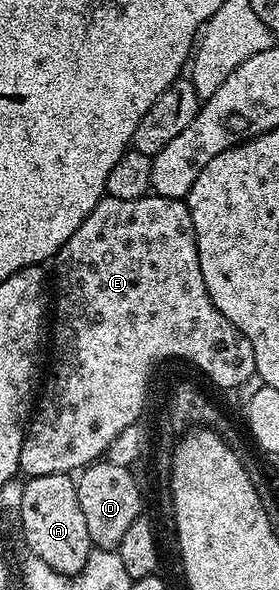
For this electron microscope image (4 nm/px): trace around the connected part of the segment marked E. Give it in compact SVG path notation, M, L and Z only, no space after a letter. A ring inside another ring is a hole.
M148 194L141 198L126 200L125 198L113 198L104 195L102 200L93 206L89 218L81 222L81 226L61 246L61 250L53 257L55 264L55 276L53 272L53 356L55 361L50 361L49 375L45 380L45 387L37 400L37 407L33 412L33 419L26 425L23 445L21 446L21 458L19 459L19 472L24 477L44 476L45 474L78 473L89 464L96 463L100 458L106 457L107 447L113 443L127 426L140 423L143 407L147 404L147 395L151 392L151 379L155 376L159 364L166 360L188 360L196 364L213 383L219 388L242 389L243 383L250 376L256 375L255 355L250 346L241 345L241 337L235 327L213 306L213 302L207 293L205 278L201 278L201 262L197 254L197 242L193 230L193 218L191 211L187 209L183 200L174 200L164 196Z

